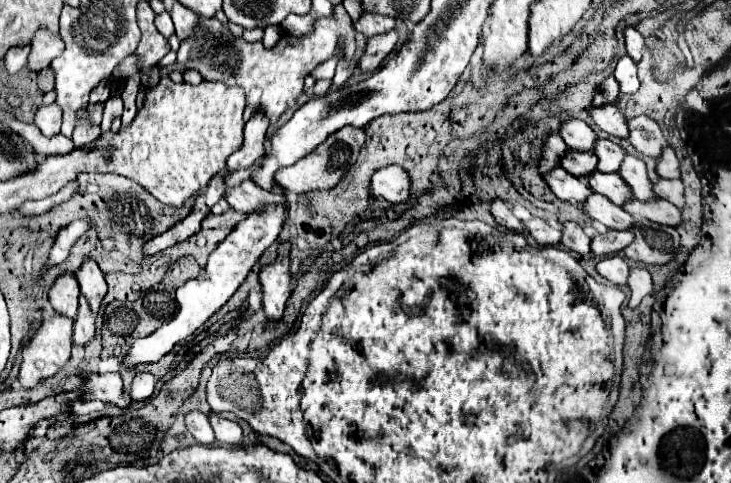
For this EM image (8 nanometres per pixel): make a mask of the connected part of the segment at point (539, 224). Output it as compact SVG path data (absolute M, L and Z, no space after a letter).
M533 218L533 220L527 220L525 224L527 224L527 232L535 238L537 244L541 244L541 246L559 246L561 244L563 232L559 228L551 228L545 220Z

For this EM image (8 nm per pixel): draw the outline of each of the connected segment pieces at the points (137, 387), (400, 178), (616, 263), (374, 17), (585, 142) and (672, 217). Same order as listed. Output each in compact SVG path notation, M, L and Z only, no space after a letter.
M141 372L135 376L133 384L131 384L131 398L135 402L145 402L153 396L155 392L155 376L153 374L147 374L147 372Z
M387 166L377 170L371 182L371 194L375 198L385 198L393 204L407 202L411 198L409 188L411 188L411 178L401 166Z
M613 256L613 258L601 260L597 264L597 272L603 278L607 278L609 282L617 284L617 286L627 284L627 280L629 280L629 264L621 256Z
M363 12L361 18L355 22L355 28L365 36L377 36L377 34L385 34L389 30L395 28L395 18L391 16L383 16L383 14L371 14L371 12Z
M583 120L563 122L559 134L563 136L563 140L569 148L579 150L579 152L593 152L595 144L599 140L599 134Z
M633 200L633 202L627 202L623 208L627 208L627 212L631 212L637 218L647 218L665 226L677 226L683 220L681 210L667 200L655 200L655 202Z

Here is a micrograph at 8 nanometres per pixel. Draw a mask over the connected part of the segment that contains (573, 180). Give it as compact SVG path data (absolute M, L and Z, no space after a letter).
M561 166L555 168L553 172L545 174L545 182L555 192L557 198L561 198L565 202L571 202L571 204L577 204L577 206L587 202L587 198L593 194L593 190L591 190L591 186L587 184L585 178L571 176Z

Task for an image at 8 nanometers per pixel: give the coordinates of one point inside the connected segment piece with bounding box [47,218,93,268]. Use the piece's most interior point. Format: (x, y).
(67, 236)

